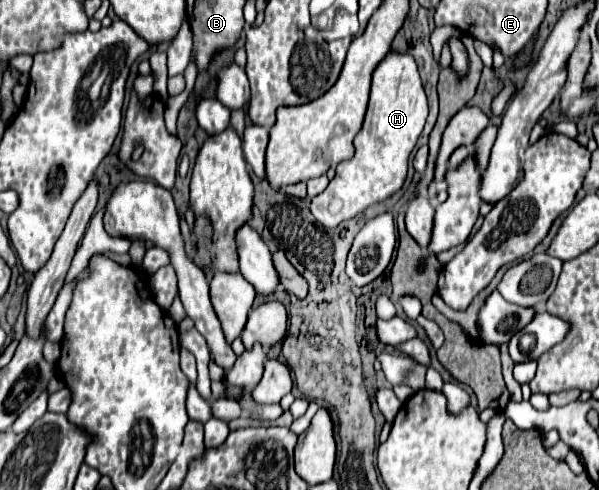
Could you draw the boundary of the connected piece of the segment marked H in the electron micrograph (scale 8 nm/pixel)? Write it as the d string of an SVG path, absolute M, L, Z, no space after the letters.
M389 53L379 67L373 73L373 85L371 85L371 97L369 97L369 107L365 113L365 121L361 131L357 133L357 137L353 139L355 145L355 153L351 159L341 161L335 169L335 177L329 181L327 189L311 199L311 215L315 217L315 223L319 227L337 227L341 221L347 221L359 213L363 213L369 205L379 203L387 197L391 197L405 181L407 177L407 163L409 163L409 155L417 143L417 137L423 131L427 119L427 97L419 79L419 71L417 71L417 63L411 55L401 55L401 53Z

